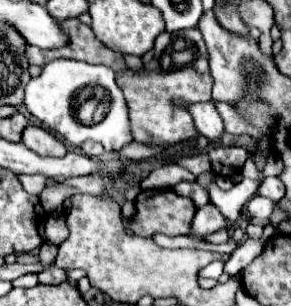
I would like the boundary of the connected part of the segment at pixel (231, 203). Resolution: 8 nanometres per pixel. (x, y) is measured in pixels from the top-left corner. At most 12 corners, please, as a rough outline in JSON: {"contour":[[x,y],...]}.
{"contour":[[243,179],[229,191],[209,183],[211,203],[235,223],[257,183]]}

